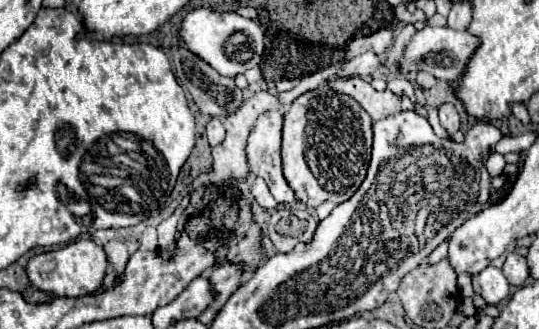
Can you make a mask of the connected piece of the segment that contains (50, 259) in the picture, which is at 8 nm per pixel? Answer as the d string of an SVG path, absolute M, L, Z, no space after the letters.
M82 239L76 243L70 243L62 249L50 251L50 253L40 253L36 257L32 257L28 261L26 273L28 279L32 283L32 287L36 287L38 291L44 291L48 295L56 295L56 297L84 297L84 295L92 295L102 287L104 275L106 275L106 253L100 245L96 245L94 241Z

